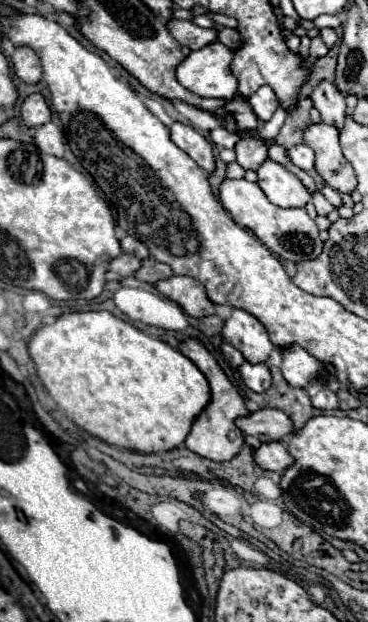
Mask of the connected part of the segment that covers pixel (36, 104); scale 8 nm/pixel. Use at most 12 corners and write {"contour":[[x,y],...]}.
{"contour":[[41,93],[29,95],[21,105],[27,127],[51,121],[51,111]]}

